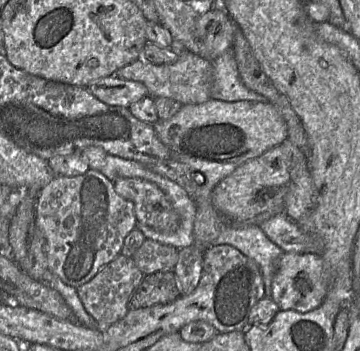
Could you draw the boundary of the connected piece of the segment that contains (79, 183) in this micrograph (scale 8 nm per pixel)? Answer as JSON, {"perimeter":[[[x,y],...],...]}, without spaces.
{"perimeter":[[[97,170],[72,177],[55,176],[38,193],[35,225],[45,238],[49,269],[75,288],[120,255],[124,239],[137,222],[133,203],[118,195],[114,182]]]}

